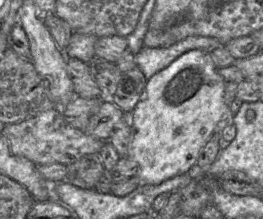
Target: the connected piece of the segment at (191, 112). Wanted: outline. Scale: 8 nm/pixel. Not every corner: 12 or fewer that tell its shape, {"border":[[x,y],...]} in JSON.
{"border":[[210,51],[147,80],[129,115],[141,184],[189,172],[224,115]]}

